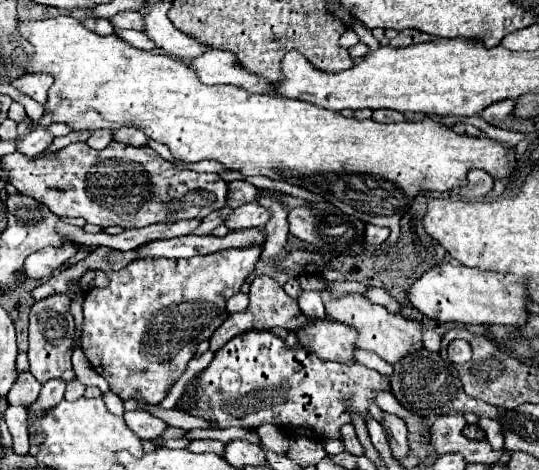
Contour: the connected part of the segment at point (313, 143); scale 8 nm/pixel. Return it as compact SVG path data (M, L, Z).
M57 16L37 22L19 22L21 36L33 44L35 54L25 60L17 52L17 64L25 64L31 74L47 72L55 78L47 92L45 116L31 124L31 130L47 130L53 122L63 122L71 130L117 130L123 126L139 128L149 138L169 146L171 154L183 162L217 160L229 170L239 170L245 176L263 174L271 180L285 180L289 184L305 186L309 192L323 196L349 216L363 222L391 228L389 240L399 236L401 214L409 208L419 192L447 192L467 184L469 170L485 170L495 180L511 178L519 162L507 160L509 148L491 138L475 138L455 134L451 128L429 118L421 122L377 124L375 120L345 118L333 110L317 108L303 100L283 98L279 94L249 94L237 86L205 86L199 82L193 68L177 58L133 48L119 36L99 36L87 30L71 16Z

